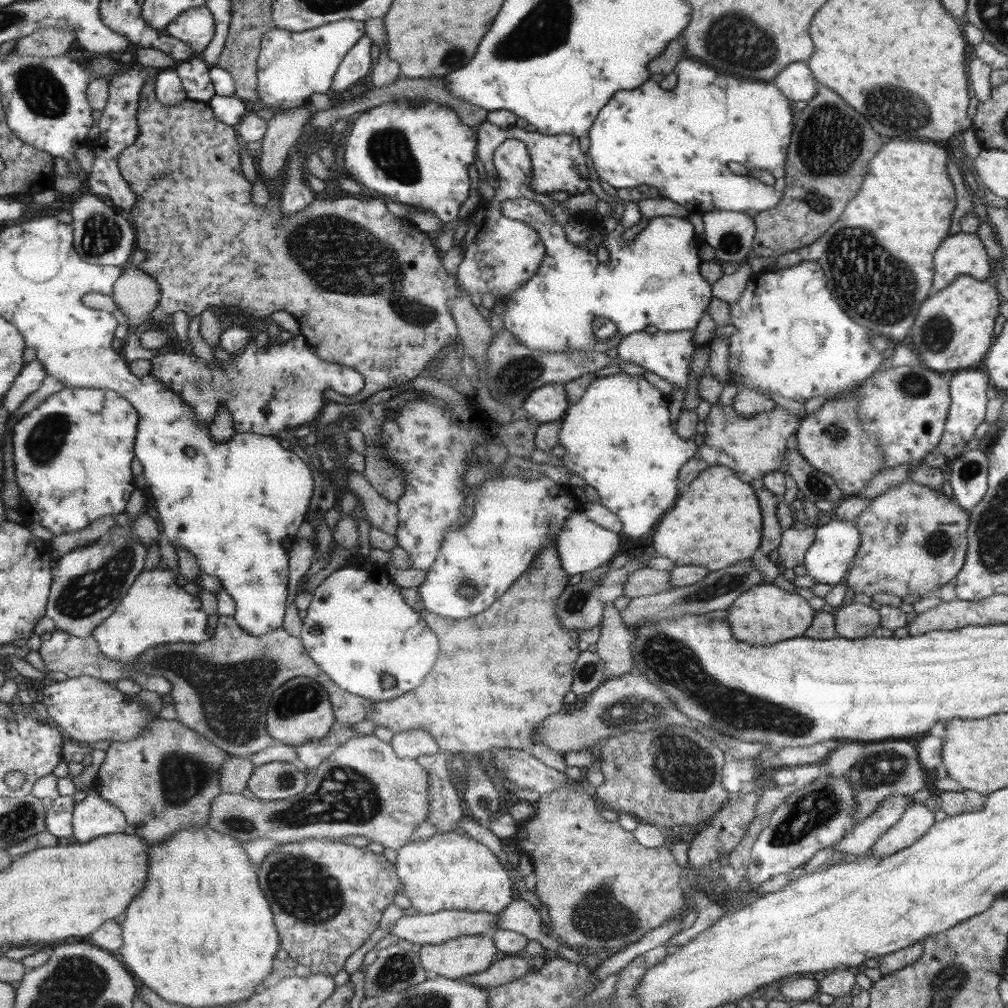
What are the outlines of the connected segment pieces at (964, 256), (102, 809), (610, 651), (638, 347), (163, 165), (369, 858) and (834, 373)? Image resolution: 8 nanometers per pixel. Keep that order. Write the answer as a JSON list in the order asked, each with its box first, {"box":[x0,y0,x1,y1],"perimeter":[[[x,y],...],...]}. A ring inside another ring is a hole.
[{"box":[932,229,990,290],"perimeter":[[[954,229],[934,254],[932,288],[942,290],[961,275],[986,281],[990,276],[988,259],[984,243],[976,233]]]},{"box":[72,780,127,844],"perimeter":[[[97,780],[87,796],[75,804],[72,824],[72,840],[82,844],[102,835],[124,833],[127,826],[124,813],[100,797]]]},{"box":[596,603,635,677],"perimeter":[[[606,603],[603,619],[600,622],[601,635],[596,643],[596,653],[601,656],[609,677],[635,670],[631,642],[634,632],[623,623],[619,610],[613,603]]]},{"box":[616,330,695,390],"perimeter":[[[658,330],[654,333],[646,331],[633,332],[620,339],[616,350],[618,357],[624,362],[632,362],[642,366],[646,371],[650,371],[660,378],[667,380],[676,390],[688,389],[688,375],[690,375],[690,362],[694,356],[695,330],[681,330],[676,332],[664,332]]]},{"box":[118,78,463,404],"perimeter":[[[155,78],[154,79],[146,79],[144,86],[142,86],[142,90],[140,91],[140,98],[138,101],[138,112],[137,112],[137,121],[139,128],[139,135],[135,138],[134,144],[127,146],[119,155],[118,155],[118,166],[121,175],[124,177],[124,180],[129,184],[129,187],[137,194],[137,201],[135,205],[131,208],[131,216],[132,220],[134,220],[134,224],[136,224],[136,236],[138,236],[138,240],[136,240],[135,247],[136,249],[140,249],[142,251],[146,251],[148,253],[148,258],[146,261],[143,261],[138,269],[142,270],[145,274],[148,274],[151,278],[154,278],[154,281],[158,283],[161,297],[158,300],[158,304],[156,304],[156,308],[154,308],[154,312],[150,314],[149,320],[155,324],[157,327],[160,322],[166,320],[168,316],[173,315],[175,312],[185,312],[190,319],[194,317],[198,317],[200,313],[205,310],[210,310],[211,308],[232,308],[232,306],[236,306],[236,308],[242,309],[244,312],[248,312],[248,314],[259,318],[270,317],[272,313],[278,310],[284,310],[284,312],[290,312],[296,320],[298,320],[298,324],[300,325],[301,334],[305,339],[307,339],[307,343],[311,346],[311,349],[314,351],[314,354],[317,354],[321,359],[324,359],[329,363],[338,363],[351,369],[354,369],[354,372],[358,372],[360,376],[362,376],[364,380],[364,387],[358,393],[352,396],[342,396],[342,394],[338,394],[333,390],[326,390],[325,397],[332,402],[338,402],[338,404],[356,404],[366,400],[368,397],[372,396],[375,392],[380,392],[380,390],[386,390],[388,388],[395,388],[398,385],[402,385],[404,383],[412,382],[417,376],[422,373],[422,370],[426,368],[434,368],[434,364],[438,363],[442,358],[445,358],[446,353],[448,353],[448,348],[452,347],[453,344],[457,342],[457,326],[456,321],[452,318],[452,314],[450,314],[450,308],[448,308],[448,301],[450,298],[454,298],[455,296],[461,296],[463,292],[458,283],[457,278],[447,274],[446,270],[443,268],[442,264],[442,254],[440,250],[438,250],[436,246],[436,239],[429,234],[422,232],[412,221],[406,218],[395,216],[390,213],[386,208],[386,199],[377,197],[375,199],[369,200],[358,199],[358,196],[348,196],[348,197],[339,197],[334,200],[332,199],[314,199],[304,210],[300,210],[296,214],[290,215],[289,217],[281,217],[281,198],[278,195],[270,195],[269,201],[264,204],[264,206],[256,208],[255,205],[252,204],[251,198],[251,184],[246,180],[246,176],[240,169],[240,144],[238,144],[238,140],[236,139],[236,130],[232,126],[228,126],[224,124],[221,120],[218,120],[214,116],[212,108],[208,106],[208,103],[195,101],[192,99],[184,99],[178,105],[172,106],[164,106],[155,95]]]},{"box":[258,839,400,975],"perimeter":[[[303,839],[302,841],[283,843],[264,858],[264,862],[260,864],[258,870],[258,884],[266,896],[266,900],[270,902],[270,910],[274,912],[273,919],[276,924],[276,930],[279,934],[280,949],[283,948],[288,952],[290,958],[293,958],[298,964],[303,964],[311,968],[314,974],[334,975],[341,969],[344,969],[346,959],[358,950],[360,946],[370,938],[370,935],[376,928],[378,928],[382,913],[386,910],[389,904],[393,903],[394,895],[400,891],[400,884],[398,875],[396,875],[396,868],[384,857],[384,854],[374,854],[369,849],[358,848],[357,846],[345,844],[337,841],[328,841],[321,839]]]},{"box":[728,262,884,404],"perimeter":[[[799,262],[798,265],[777,270],[769,269],[752,276],[738,301],[728,306],[730,306],[730,325],[738,328],[738,331],[730,335],[730,374],[740,378],[741,387],[757,390],[759,393],[766,394],[766,396],[768,393],[774,393],[802,404],[810,398],[816,398],[816,396],[825,396],[826,399],[836,398],[858,389],[879,370],[878,368],[880,368],[881,362],[884,360],[882,352],[876,351],[874,345],[870,342],[870,336],[868,336],[870,330],[866,330],[866,328],[856,324],[854,320],[850,319],[850,316],[846,316],[844,310],[838,306],[838,302],[834,302],[830,290],[826,288],[824,272],[822,272],[822,268],[816,262]]]}]

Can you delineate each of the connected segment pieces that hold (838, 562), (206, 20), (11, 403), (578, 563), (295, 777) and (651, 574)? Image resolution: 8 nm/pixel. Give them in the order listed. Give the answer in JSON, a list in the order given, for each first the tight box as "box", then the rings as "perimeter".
[{"box":[803,519,861,586],"perimeter":[[[837,519],[828,524],[816,526],[814,542],[808,549],[803,562],[807,575],[812,575],[817,583],[831,584],[832,586],[840,583],[845,578],[847,570],[852,566],[860,543],[861,534],[851,522]]]},{"box":[163,6,215,55],"perimeter":[[[195,6],[171,20],[163,32],[192,46],[200,55],[214,37],[215,20],[206,6]]]},{"box":[1,359,46,413],"perimeter":[[[38,359],[27,362],[20,370],[20,375],[14,379],[14,383],[5,394],[1,405],[6,407],[9,413],[14,412],[20,408],[30,394],[41,387],[46,377],[46,369]]]},{"box":[555,511,622,577],"perimeter":[[[574,511],[558,531],[555,547],[560,555],[562,568],[572,577],[612,561],[616,556],[616,550],[620,548],[620,540],[622,540],[621,534],[592,522],[583,511]]]},{"box":[247,762,306,800],"perimeter":[[[268,762],[254,768],[247,788],[262,800],[283,800],[306,789],[306,772],[288,762]]]},{"box":[623,567,676,599],"perimeter":[[[650,567],[634,569],[623,584],[623,594],[633,599],[668,592],[676,588],[669,583],[669,578],[669,572],[666,570]]]}]

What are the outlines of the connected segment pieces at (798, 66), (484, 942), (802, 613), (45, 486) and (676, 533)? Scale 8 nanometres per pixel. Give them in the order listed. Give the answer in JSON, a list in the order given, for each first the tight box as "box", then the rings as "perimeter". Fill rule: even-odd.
[{"box":[772,62,818,102],"perimeter":[[[794,62],[794,64],[786,66],[772,82],[790,100],[806,100],[808,102],[810,98],[814,98],[816,88],[818,88],[818,82],[810,72],[810,68],[802,62]]]},{"box":[419,934,500,979],"perimeter":[[[488,934],[462,935],[440,944],[423,944],[419,956],[426,971],[462,979],[486,970],[500,952]]]},{"box":[725,582,815,646],"perimeter":[[[767,582],[750,587],[750,590],[738,595],[727,611],[725,621],[730,625],[732,636],[752,646],[764,646],[803,636],[815,615],[815,610],[801,593],[792,593]]]},{"box":[12,387,138,534],"perimeter":[[[64,387],[14,425],[12,448],[16,484],[20,488],[20,506],[52,534],[80,532],[96,518],[118,516],[125,512],[136,489],[130,464],[135,456],[138,412],[114,390],[94,387]]]},{"box":[652,466,762,571],"perimeter":[[[727,466],[706,468],[655,526],[652,546],[657,556],[672,560],[676,567],[703,566],[717,571],[751,560],[761,545],[762,511],[754,494],[756,485],[744,482]]]}]

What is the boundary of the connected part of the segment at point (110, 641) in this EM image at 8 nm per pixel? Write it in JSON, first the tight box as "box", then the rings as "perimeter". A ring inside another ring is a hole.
{"box":[91,562,212,667],"perimeter":[[[160,562],[151,570],[142,570],[135,578],[116,610],[91,634],[109,659],[128,667],[133,666],[139,654],[160,643],[201,643],[211,640],[212,637],[206,633],[210,629],[201,598],[184,591],[176,583],[176,578],[177,575]]]}

